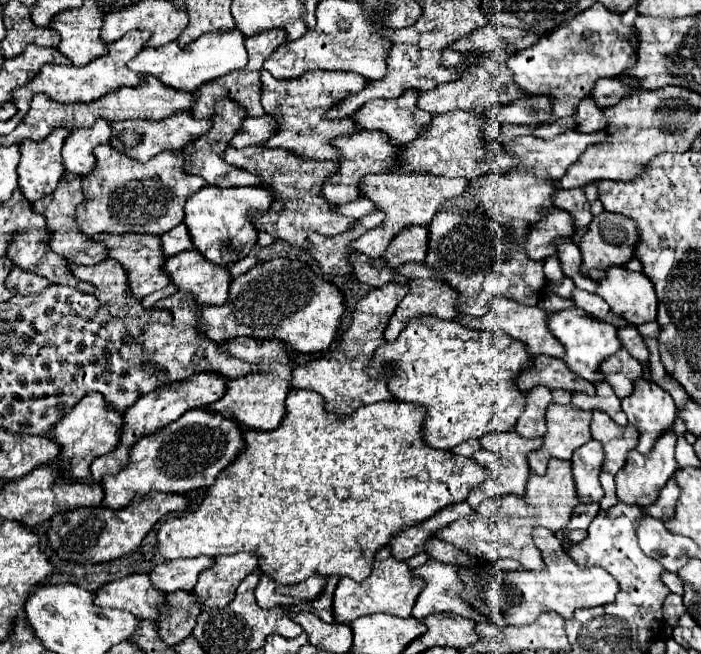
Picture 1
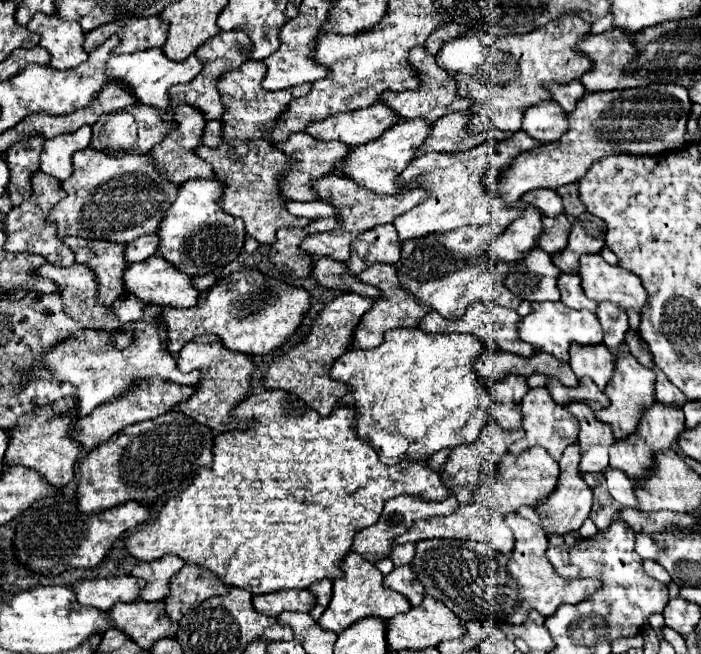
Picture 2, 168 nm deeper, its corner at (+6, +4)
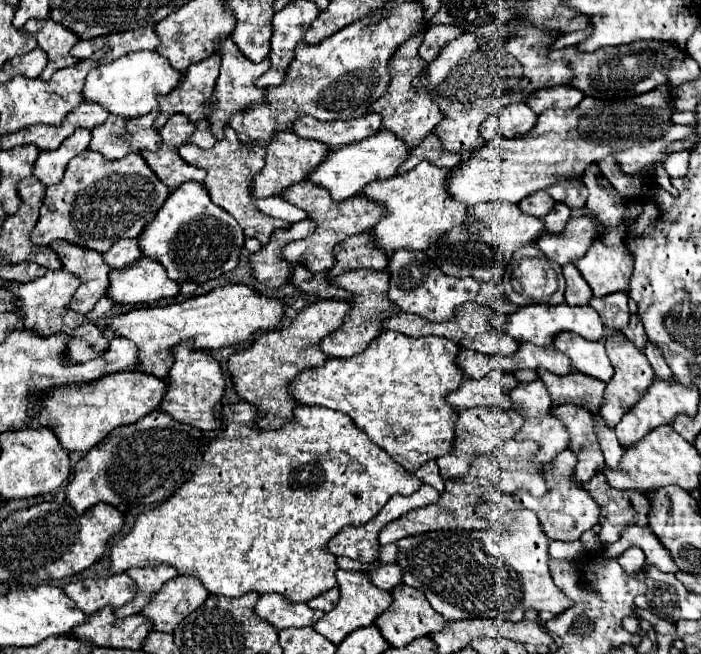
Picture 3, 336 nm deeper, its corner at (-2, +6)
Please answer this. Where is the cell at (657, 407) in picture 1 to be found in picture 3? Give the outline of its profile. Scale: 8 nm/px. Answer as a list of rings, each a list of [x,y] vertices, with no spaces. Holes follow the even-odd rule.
[[[612,332],[612,334],[606,336],[606,354],[608,354],[608,358],[614,366],[614,376],[606,384],[604,404],[600,406],[600,410],[602,410],[604,422],[608,426],[616,426],[620,422],[620,418],[636,404],[636,400],[640,400],[644,390],[652,384],[654,370],[652,370],[648,358],[644,356],[644,352],[640,352],[622,332]]]

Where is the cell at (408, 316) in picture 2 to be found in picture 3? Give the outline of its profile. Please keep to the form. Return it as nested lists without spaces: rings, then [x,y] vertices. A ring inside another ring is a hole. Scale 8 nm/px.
[[[352,270],[352,272],[344,272],[336,278],[330,278],[330,282],[338,288],[344,288],[348,292],[352,292],[352,308],[350,312],[344,316],[344,324],[342,328],[330,332],[322,342],[320,342],[320,350],[326,356],[336,356],[336,358],[346,358],[346,356],[354,356],[366,350],[366,346],[372,342],[372,338],[376,338],[380,334],[380,322],[388,316],[388,314],[396,314],[398,310],[392,310],[390,302],[388,302],[388,272],[372,272],[372,270]]]

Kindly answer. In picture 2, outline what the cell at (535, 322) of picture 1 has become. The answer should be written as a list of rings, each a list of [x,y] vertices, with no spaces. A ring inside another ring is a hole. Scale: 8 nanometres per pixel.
[[[474,302],[466,308],[466,314],[458,320],[444,320],[438,312],[430,312],[424,320],[422,320],[422,328],[426,332],[436,332],[436,334],[448,334],[448,332],[468,332],[468,334],[474,334],[478,338],[482,338],[488,348],[492,350],[504,350],[504,352],[512,352],[512,354],[518,354],[518,356],[532,356],[538,352],[536,346],[520,340],[518,336],[518,322],[520,322],[520,314],[512,308],[504,308],[504,306],[498,306],[498,304],[484,304],[484,302]]]

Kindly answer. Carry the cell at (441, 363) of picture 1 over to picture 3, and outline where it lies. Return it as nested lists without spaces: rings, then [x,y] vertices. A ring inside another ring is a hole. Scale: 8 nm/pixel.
[[[380,332],[364,352],[350,358],[328,358],[324,366],[300,372],[290,384],[290,396],[304,406],[324,406],[330,410],[340,410],[352,418],[352,422],[368,434],[368,438],[378,444],[394,462],[404,470],[416,472],[428,460],[442,456],[452,450],[454,444],[454,420],[456,412],[448,406],[446,394],[460,386],[464,378],[456,366],[456,354],[460,348],[446,338],[424,336],[412,338],[400,332]]]

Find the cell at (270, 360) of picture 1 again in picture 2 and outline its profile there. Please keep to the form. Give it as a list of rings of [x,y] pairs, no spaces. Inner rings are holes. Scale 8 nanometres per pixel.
[[[212,334],[197,336],[180,350],[178,368],[184,370],[184,372],[190,372],[192,368],[204,370],[204,376],[198,384],[196,394],[178,406],[180,412],[184,412],[186,416],[194,418],[200,424],[208,424],[214,430],[222,430],[224,426],[230,426],[230,424],[240,424],[240,428],[248,426],[246,420],[236,422],[234,416],[232,416],[234,408],[250,392],[250,380],[252,380],[252,374],[254,374],[256,366],[254,366],[252,358],[248,354],[228,350],[222,344],[222,340],[218,340],[218,336]]]

